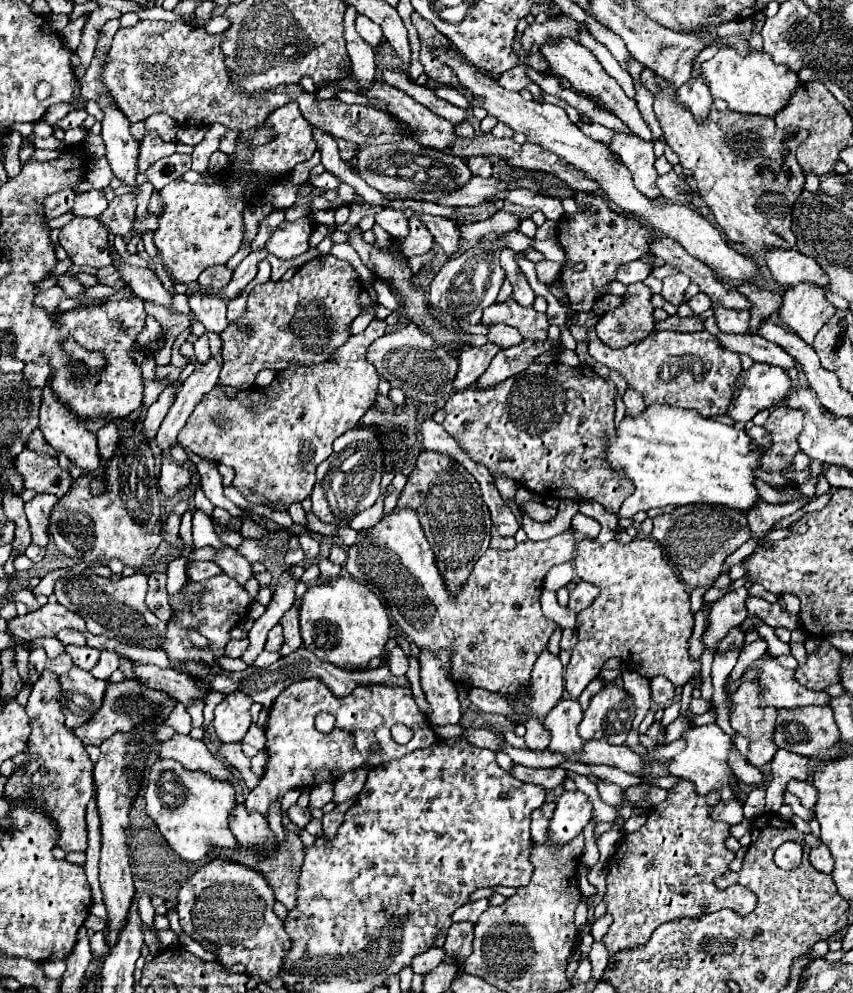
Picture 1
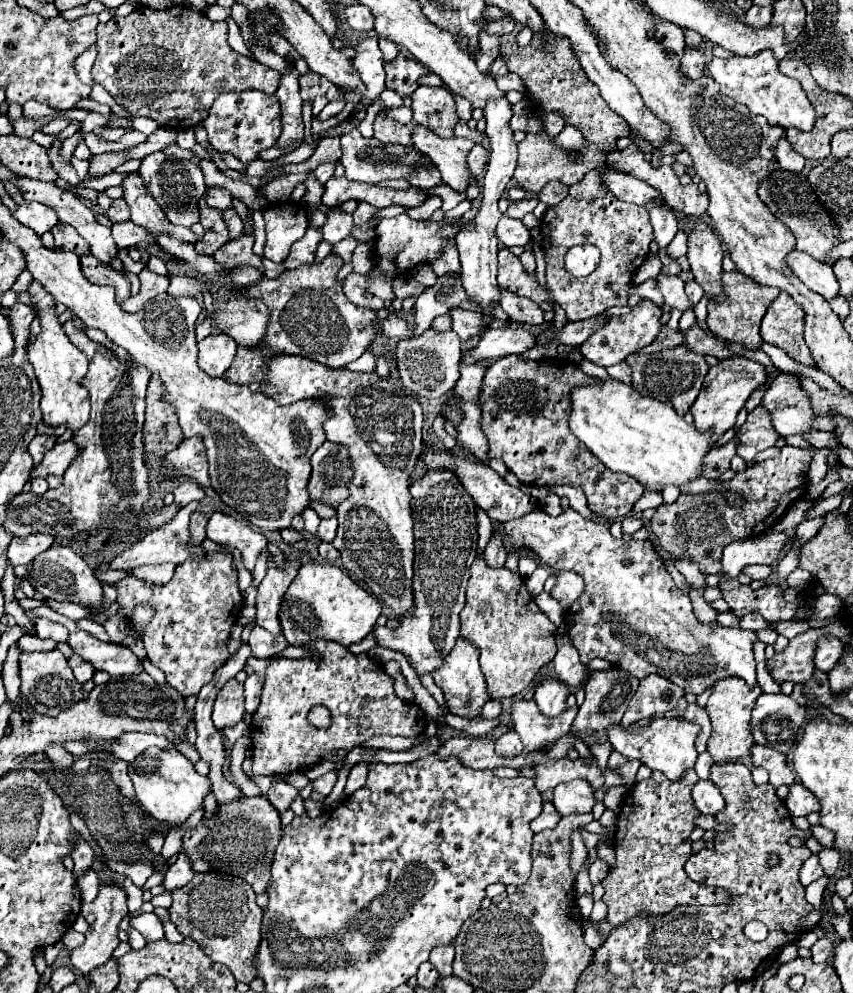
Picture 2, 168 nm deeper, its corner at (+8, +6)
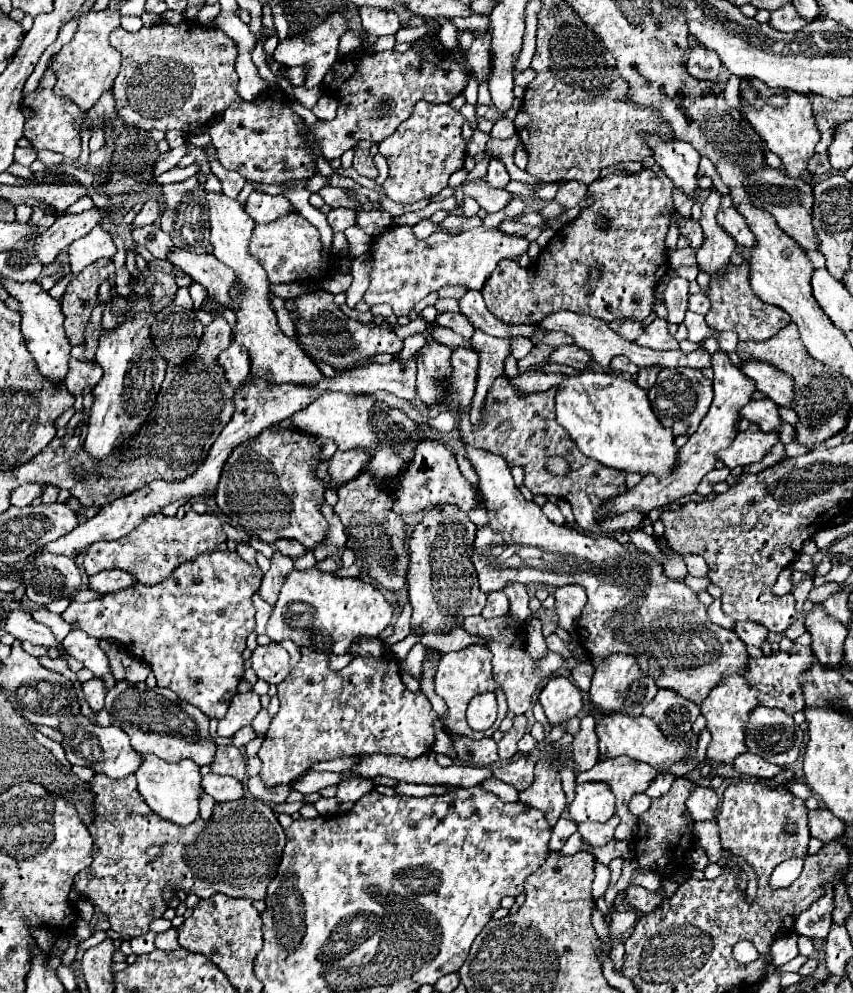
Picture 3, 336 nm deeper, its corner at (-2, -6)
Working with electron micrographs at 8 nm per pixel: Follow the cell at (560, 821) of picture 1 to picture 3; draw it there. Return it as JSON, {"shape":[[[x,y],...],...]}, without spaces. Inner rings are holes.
{"shape":[[[585,782],[575,790],[575,800],[569,806],[573,822],[607,822],[615,814],[615,796],[607,784]]]}

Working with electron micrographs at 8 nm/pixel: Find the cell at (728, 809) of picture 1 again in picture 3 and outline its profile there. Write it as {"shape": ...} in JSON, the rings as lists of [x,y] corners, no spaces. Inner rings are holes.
{"shape":[[[695,786],[695,790],[691,792],[691,798],[687,800],[687,808],[691,812],[691,818],[695,820],[715,820],[717,804],[719,804],[719,798],[715,790],[703,788],[703,786]]]}

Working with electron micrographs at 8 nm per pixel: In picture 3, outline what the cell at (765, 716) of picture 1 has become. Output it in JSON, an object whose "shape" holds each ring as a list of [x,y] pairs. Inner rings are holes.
{"shape":[[[727,678],[727,682],[721,682],[719,686],[715,686],[715,690],[711,690],[711,694],[703,700],[701,706],[701,714],[707,718],[707,728],[711,730],[711,744],[707,746],[707,758],[719,764],[733,764],[733,760],[747,752],[747,744],[745,744],[745,726],[749,722],[751,710],[755,706],[759,706],[759,698],[757,698],[757,688],[753,688],[751,684],[747,684],[745,678]]]}

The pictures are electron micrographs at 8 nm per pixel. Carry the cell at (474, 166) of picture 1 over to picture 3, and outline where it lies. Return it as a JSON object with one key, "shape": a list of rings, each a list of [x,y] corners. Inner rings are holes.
{"shape":[[[491,158],[491,160],[489,160],[489,170],[487,170],[485,180],[487,180],[487,184],[489,184],[491,188],[505,188],[511,178],[509,178],[509,172],[505,170],[503,162]]]}

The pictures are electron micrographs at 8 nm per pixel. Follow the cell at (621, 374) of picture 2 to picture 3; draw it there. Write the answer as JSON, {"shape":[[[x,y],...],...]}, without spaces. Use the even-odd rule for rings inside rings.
{"shape":[[[623,356],[615,358],[615,360],[611,362],[611,368],[623,372],[623,374],[625,374],[627,378],[631,378],[631,380],[635,380],[635,378],[637,378],[637,372],[639,372],[639,368],[637,368],[629,358],[623,358]]]}

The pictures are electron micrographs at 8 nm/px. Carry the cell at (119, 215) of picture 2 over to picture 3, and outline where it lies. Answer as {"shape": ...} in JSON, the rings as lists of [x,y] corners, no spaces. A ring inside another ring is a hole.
{"shape":[[[147,200],[145,206],[141,208],[141,212],[135,216],[131,228],[141,228],[141,226],[155,224],[159,216],[161,216],[161,204],[157,200]]]}

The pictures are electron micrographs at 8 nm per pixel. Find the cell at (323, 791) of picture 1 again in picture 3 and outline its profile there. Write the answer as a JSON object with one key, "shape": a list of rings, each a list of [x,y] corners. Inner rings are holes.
{"shape":[[[349,778],[337,786],[337,802],[357,802],[363,794],[373,790],[373,782],[365,778]]]}

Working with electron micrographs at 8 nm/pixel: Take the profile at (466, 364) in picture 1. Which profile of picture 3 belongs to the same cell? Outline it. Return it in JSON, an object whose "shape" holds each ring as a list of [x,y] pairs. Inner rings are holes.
{"shape":[[[559,346],[559,348],[553,348],[553,352],[549,354],[549,362],[567,364],[567,366],[583,370],[591,362],[591,356],[589,352],[579,350],[577,346]]]}

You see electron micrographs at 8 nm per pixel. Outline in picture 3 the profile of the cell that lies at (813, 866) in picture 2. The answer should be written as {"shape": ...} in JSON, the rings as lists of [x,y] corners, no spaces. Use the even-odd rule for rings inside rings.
{"shape":[[[831,882],[823,884],[823,896],[811,904],[811,908],[807,908],[803,914],[799,914],[799,918],[795,920],[795,932],[809,936],[809,938],[825,938],[831,930],[833,918],[833,888]]]}

